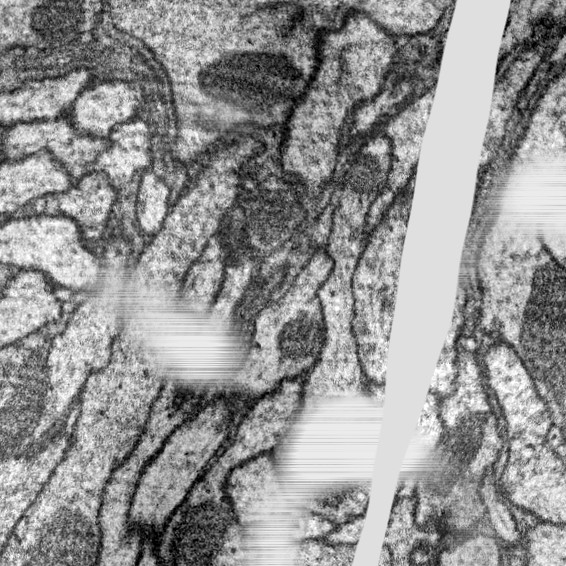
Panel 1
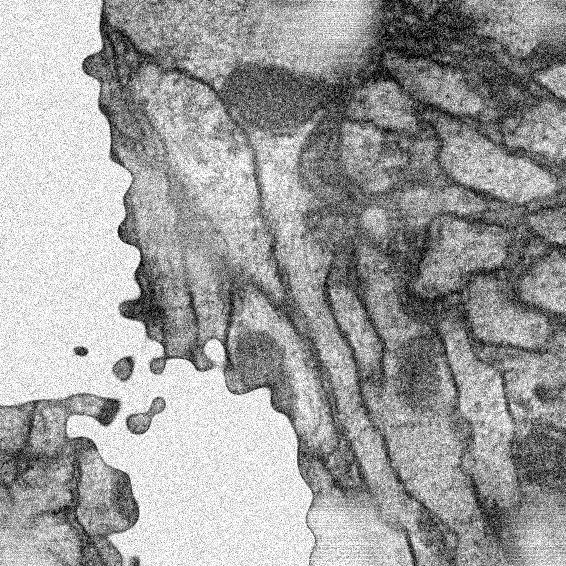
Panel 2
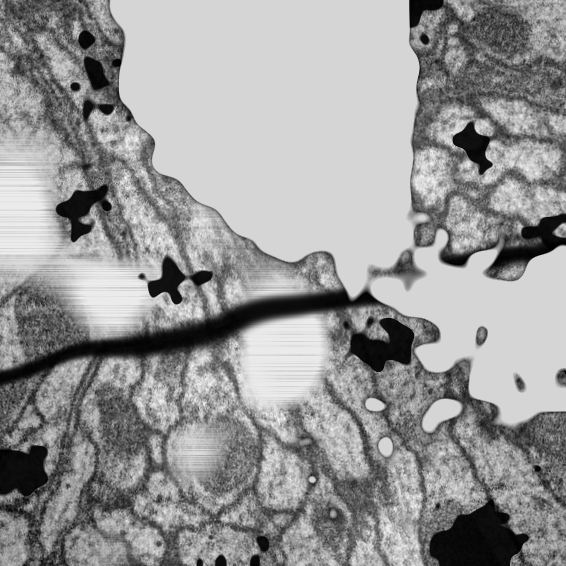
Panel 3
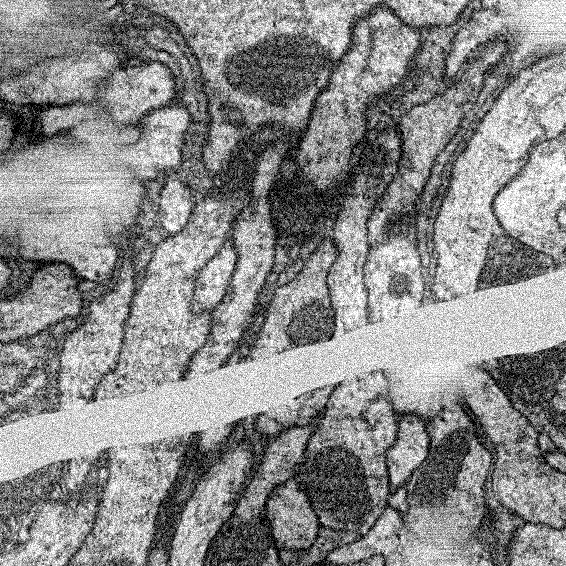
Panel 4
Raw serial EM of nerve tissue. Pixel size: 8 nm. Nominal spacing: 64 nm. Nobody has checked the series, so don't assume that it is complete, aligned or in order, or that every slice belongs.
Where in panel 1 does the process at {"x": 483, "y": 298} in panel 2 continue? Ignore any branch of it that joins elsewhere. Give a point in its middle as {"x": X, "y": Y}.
{"x": 29, "y": 301}

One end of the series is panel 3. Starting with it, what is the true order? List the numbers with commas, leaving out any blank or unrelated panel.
3, 1, 4, 2

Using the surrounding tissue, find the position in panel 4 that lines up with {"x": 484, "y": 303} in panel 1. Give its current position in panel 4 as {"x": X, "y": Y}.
{"x": 439, "y": 270}

